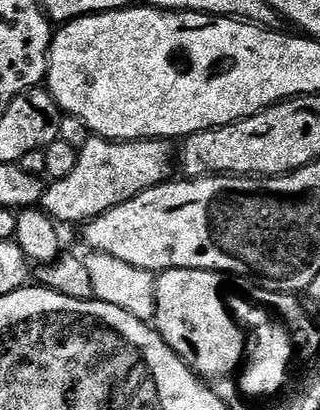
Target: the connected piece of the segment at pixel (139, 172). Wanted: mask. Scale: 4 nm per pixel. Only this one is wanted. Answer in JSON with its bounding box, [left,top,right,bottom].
[42,136,177,224]

